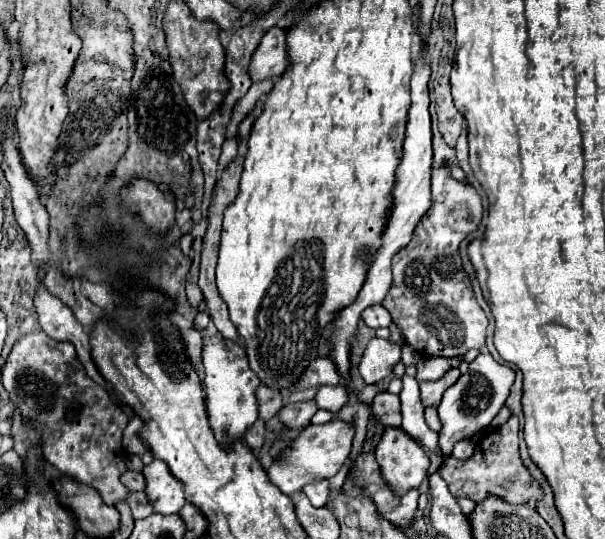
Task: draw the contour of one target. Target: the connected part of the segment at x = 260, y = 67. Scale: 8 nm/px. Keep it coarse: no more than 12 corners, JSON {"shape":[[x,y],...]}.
{"shape":[[270,28],[250,62],[252,82],[288,68],[282,28]]}

